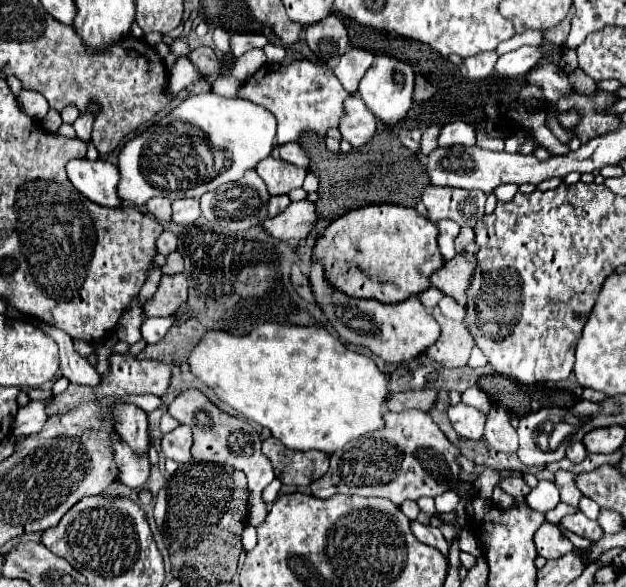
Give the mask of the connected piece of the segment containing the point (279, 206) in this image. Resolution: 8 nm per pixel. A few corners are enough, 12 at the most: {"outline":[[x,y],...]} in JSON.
{"outline":[[272,196],[268,216],[280,214],[288,204],[288,196]]}

